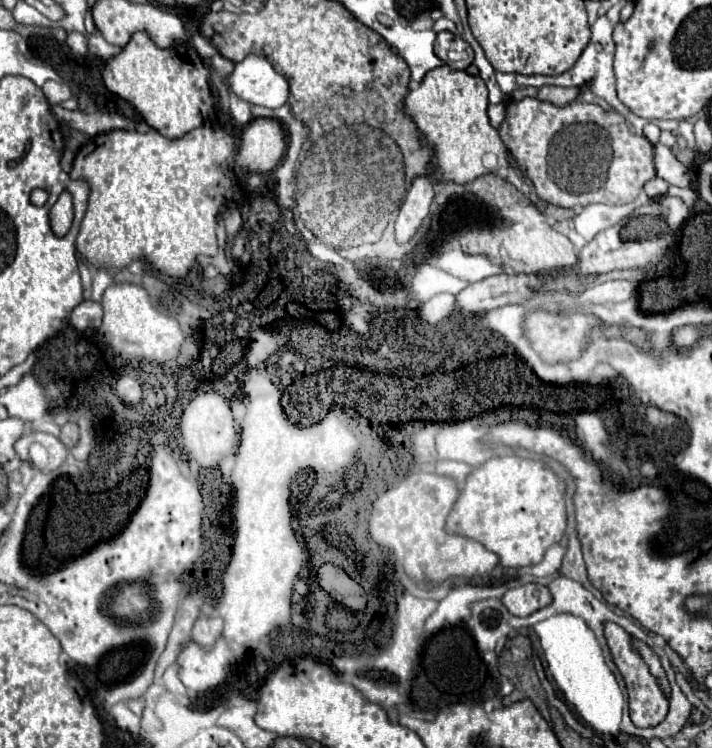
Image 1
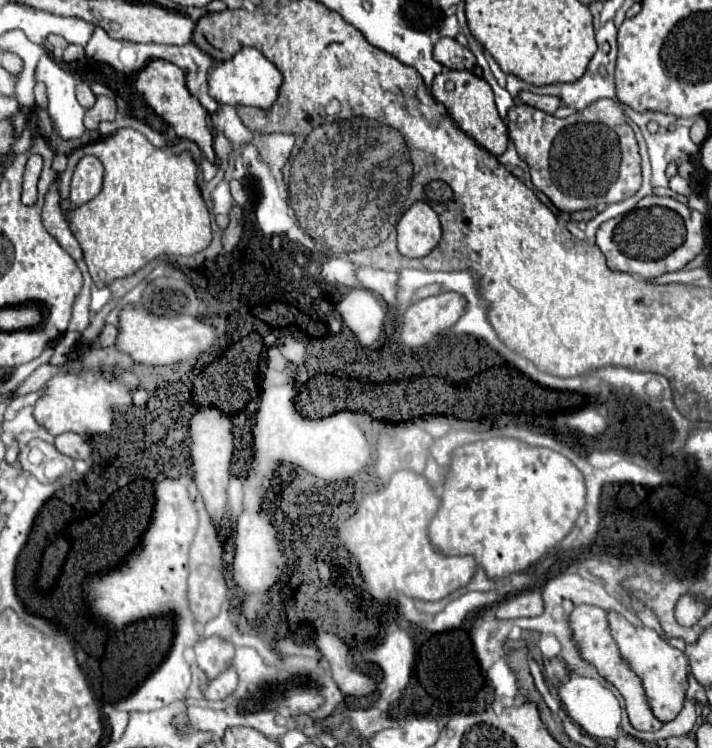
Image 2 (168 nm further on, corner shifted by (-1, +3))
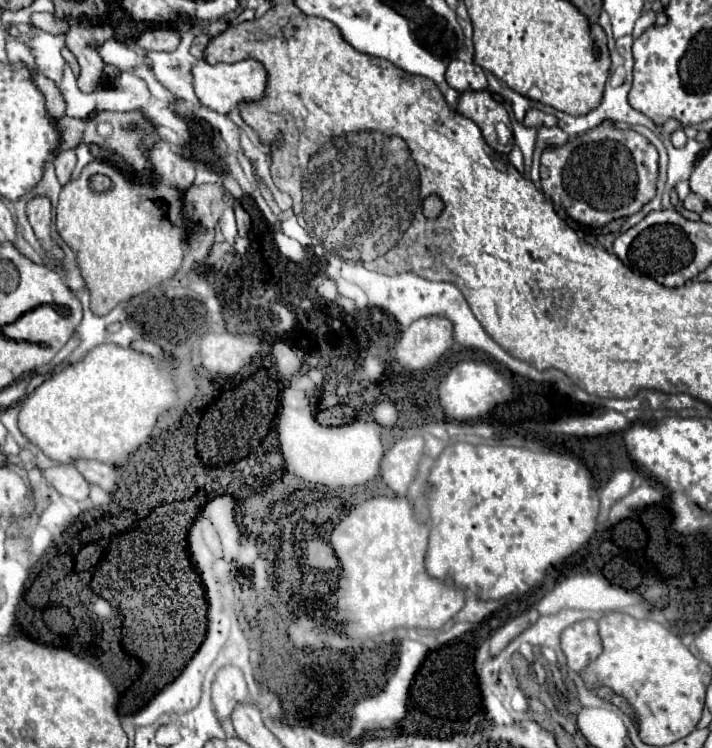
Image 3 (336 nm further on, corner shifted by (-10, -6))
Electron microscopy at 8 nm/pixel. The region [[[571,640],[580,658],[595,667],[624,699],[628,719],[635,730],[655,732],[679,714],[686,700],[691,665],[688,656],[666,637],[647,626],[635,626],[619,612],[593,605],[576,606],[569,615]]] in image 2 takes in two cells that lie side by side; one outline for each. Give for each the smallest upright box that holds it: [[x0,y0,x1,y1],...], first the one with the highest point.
[[569,605,663,732],[606,610,691,724]]

